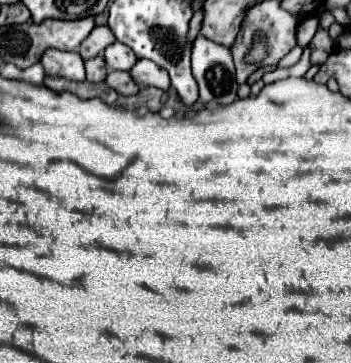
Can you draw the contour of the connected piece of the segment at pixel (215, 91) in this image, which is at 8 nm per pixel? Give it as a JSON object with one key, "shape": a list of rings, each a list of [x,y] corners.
{"shape":[[[199,34],[193,42],[193,76],[199,84],[201,102],[231,104],[237,100],[231,48],[225,48]]]}

